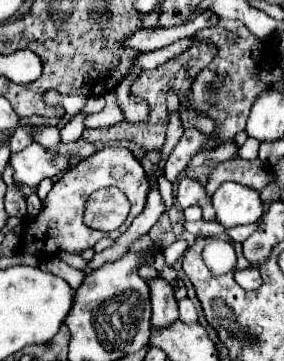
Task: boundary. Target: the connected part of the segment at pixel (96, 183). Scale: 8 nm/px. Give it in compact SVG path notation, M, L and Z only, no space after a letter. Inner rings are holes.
M103 147L95 155L79 161L77 167L63 173L63 177L53 185L49 195L43 199L39 213L33 219L27 219L23 225L19 255L21 257L33 255L33 257L45 261L45 259L55 257L59 253L81 255L85 249L93 247L103 235L111 235L113 239L117 239L119 235L123 235L127 231L131 221L143 211L145 201L147 201L147 193L149 193L147 175L145 175L143 167L139 165L139 161L133 157L133 153L125 147ZM103 187L119 187L131 203L129 217L125 219L125 223L117 231L111 231L111 233L101 233L97 229L91 229L83 221L85 203L87 203L89 195L95 193L97 189L103 189Z

